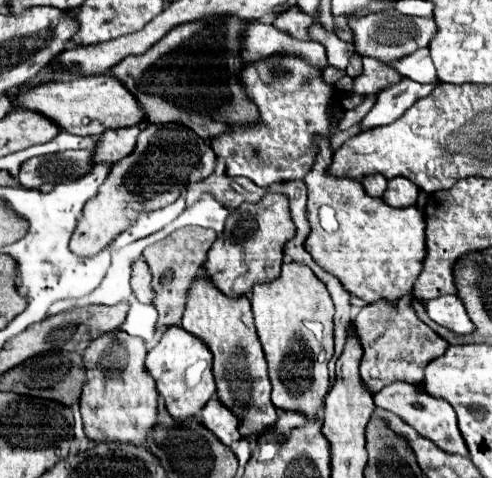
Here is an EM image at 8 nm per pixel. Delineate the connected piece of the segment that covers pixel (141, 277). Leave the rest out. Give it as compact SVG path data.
M138 259L132 267L132 291L138 297L138 301L146 303L146 305L154 303L154 289L150 285L150 281L152 281L152 275L150 275L146 261Z

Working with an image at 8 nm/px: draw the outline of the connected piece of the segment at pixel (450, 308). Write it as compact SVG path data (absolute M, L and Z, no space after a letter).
M442 295L438 299L424 301L424 305L428 309L430 319L434 319L438 325L442 325L454 333L460 333L460 335L476 331L476 327L470 321L458 295Z

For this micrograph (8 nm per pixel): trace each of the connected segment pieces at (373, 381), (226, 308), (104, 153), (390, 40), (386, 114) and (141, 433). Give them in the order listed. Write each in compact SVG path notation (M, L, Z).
M414 293L392 301L380 299L362 307L362 311L352 321L358 331L358 337L362 339L364 349L362 381L366 381L366 385L370 385L374 393L394 381L408 381L412 385L420 385L428 363L444 355L448 349L448 341L418 319L412 307L414 299Z
M202 273L198 275L190 289L186 291L186 311L180 323L186 331L202 337L210 351L214 353L214 377L218 385L218 397L226 403L240 419L242 419L242 437L250 437L252 433L260 433L264 427L276 423L276 407L270 399L270 379L266 357L260 347L252 305L248 295L228 297L218 287L214 287L212 279Z
M142 125L118 127L118 129L104 131L100 141L92 149L92 161L112 165L118 159L124 159L126 155L130 155L130 151L134 151L136 137L140 131L142 131Z
M380 11L380 13L370 13L362 19L354 19L350 27L354 31L356 53L380 61L394 61L418 49L428 47L437 31L434 17L410 17L410 15L402 15L402 13L396 15L396 13L398 11Z
M402 77L398 83L378 93L378 103L374 103L370 113L360 121L362 129L366 131L396 121L406 109L410 109L418 99L430 95L436 87L438 83L416 83L408 77Z
M110 331L84 351L86 385L80 397L84 431L94 441L118 441L144 445L150 429L156 425L158 391L146 371L146 341L124 331Z

